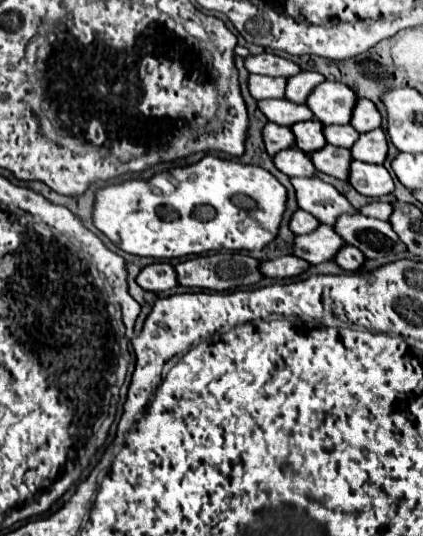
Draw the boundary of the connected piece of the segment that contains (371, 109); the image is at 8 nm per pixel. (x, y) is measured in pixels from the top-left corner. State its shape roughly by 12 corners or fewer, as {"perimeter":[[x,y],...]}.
{"perimeter":[[360,97],[350,125],[358,133],[378,129],[380,113]]}

